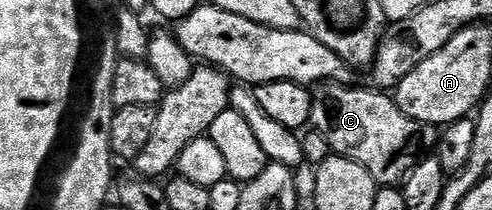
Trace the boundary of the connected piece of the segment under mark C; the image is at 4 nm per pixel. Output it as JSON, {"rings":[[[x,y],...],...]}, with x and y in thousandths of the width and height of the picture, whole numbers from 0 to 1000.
{"rings":[[[665,390],[646,405],[634,433],[636,490],[628,576],[634,614],[665,667],[671,719],[687,752],[713,762],[717,786],[746,800],[750,833],[764,857],[768,890],[799,895],[821,871],[833,819],[886,700],[892,652],[890,605],[860,590],[835,552],[827,552],[809,514],[805,481],[789,443],[764,419],[740,429],[728,400],[699,400],[695,390]]]}

